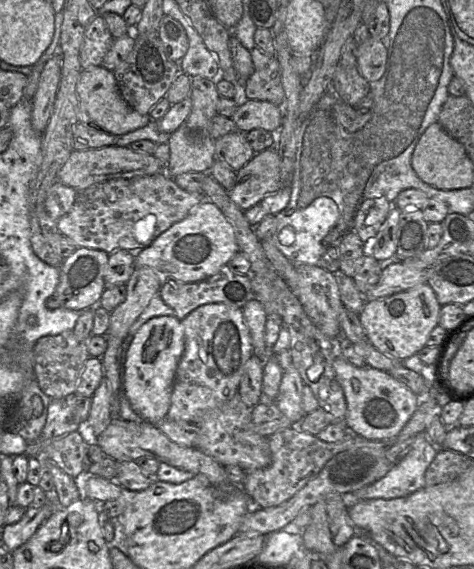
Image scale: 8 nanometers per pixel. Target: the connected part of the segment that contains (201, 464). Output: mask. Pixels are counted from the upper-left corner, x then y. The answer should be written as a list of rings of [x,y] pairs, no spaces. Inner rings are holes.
[[[121,418],[111,419],[107,428],[95,439],[96,444],[108,455],[118,462],[136,461],[141,457],[154,458],[175,468],[191,472],[195,475],[204,475],[212,486],[231,484],[224,466],[198,448],[181,446],[170,440],[156,425],[145,420],[141,423],[125,421]]]

